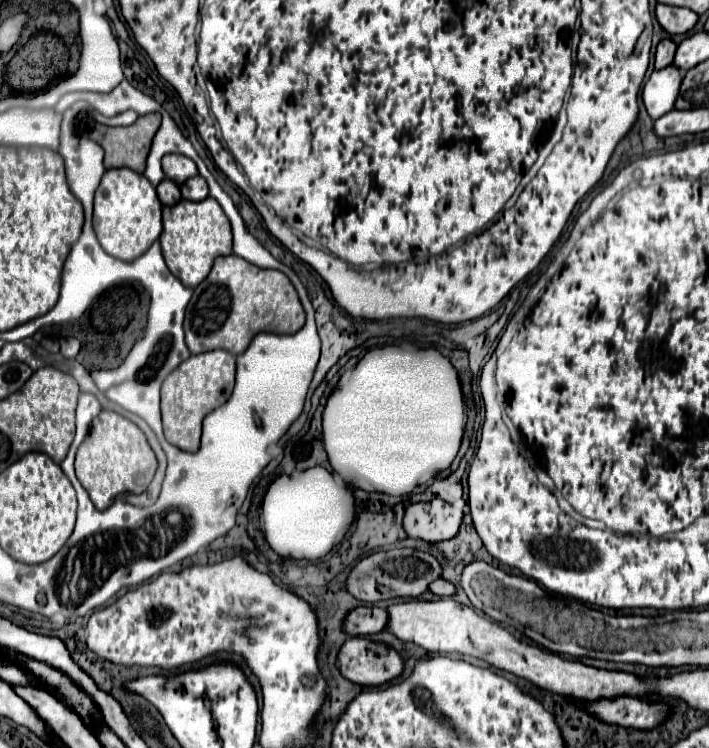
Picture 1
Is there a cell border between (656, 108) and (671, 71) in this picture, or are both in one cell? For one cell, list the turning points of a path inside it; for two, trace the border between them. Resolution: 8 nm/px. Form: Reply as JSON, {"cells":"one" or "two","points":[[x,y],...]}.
{"cells":"one","points":[[661,90]]}

